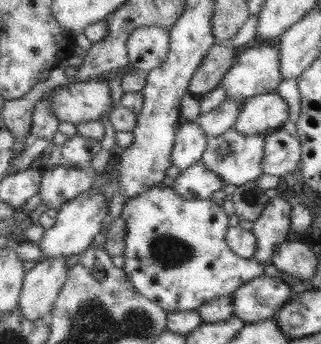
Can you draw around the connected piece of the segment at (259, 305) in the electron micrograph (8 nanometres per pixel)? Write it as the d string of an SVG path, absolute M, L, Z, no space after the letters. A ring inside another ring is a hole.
M255 277L231 296L235 315L247 324L268 319L287 302L292 294L290 288L280 278Z

